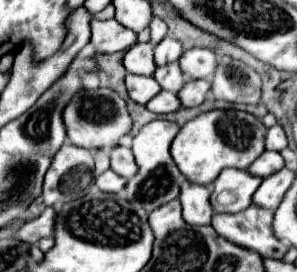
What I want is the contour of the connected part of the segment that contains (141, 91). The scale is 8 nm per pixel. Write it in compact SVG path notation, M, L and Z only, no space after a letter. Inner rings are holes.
M126 75L126 89L130 99L134 99L140 105L146 105L148 99L152 99L158 91L160 85L152 77L136 77L136 75Z

